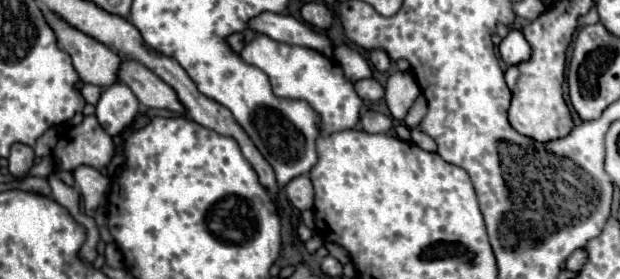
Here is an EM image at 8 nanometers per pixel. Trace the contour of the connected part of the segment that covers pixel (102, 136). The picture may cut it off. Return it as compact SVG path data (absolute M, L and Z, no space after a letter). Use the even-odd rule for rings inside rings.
M85 116L83 122L65 132L53 148L59 166L69 172L81 164L101 170L111 162L113 154L113 138L97 124L95 116Z

